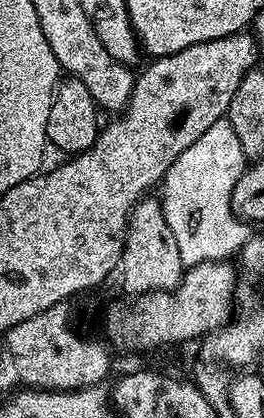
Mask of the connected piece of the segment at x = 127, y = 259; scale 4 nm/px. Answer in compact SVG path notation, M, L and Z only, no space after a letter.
M147 195L138 201L127 220L127 234L123 240L123 289L130 295L173 291L183 280L185 266L181 263L181 251L177 239L165 219L163 202L158 196Z

